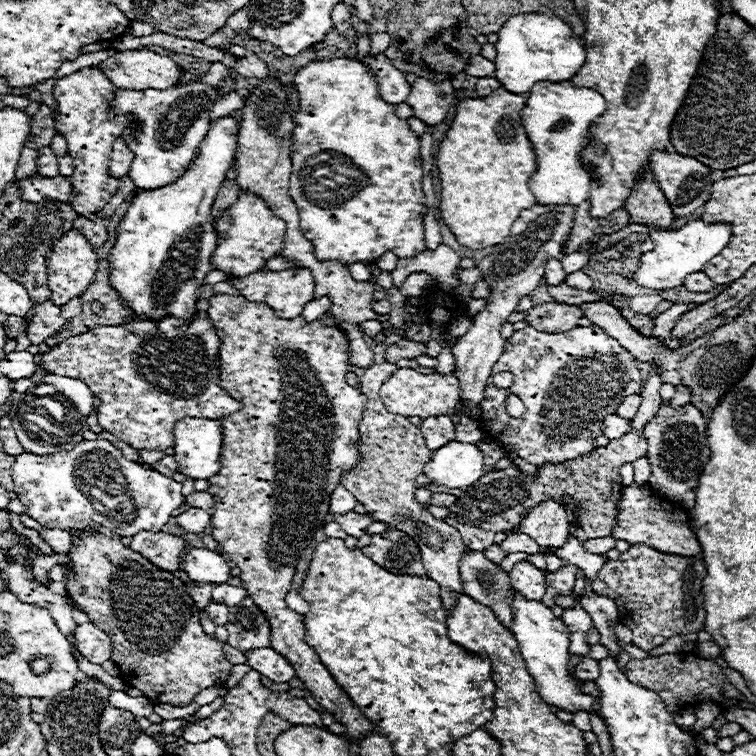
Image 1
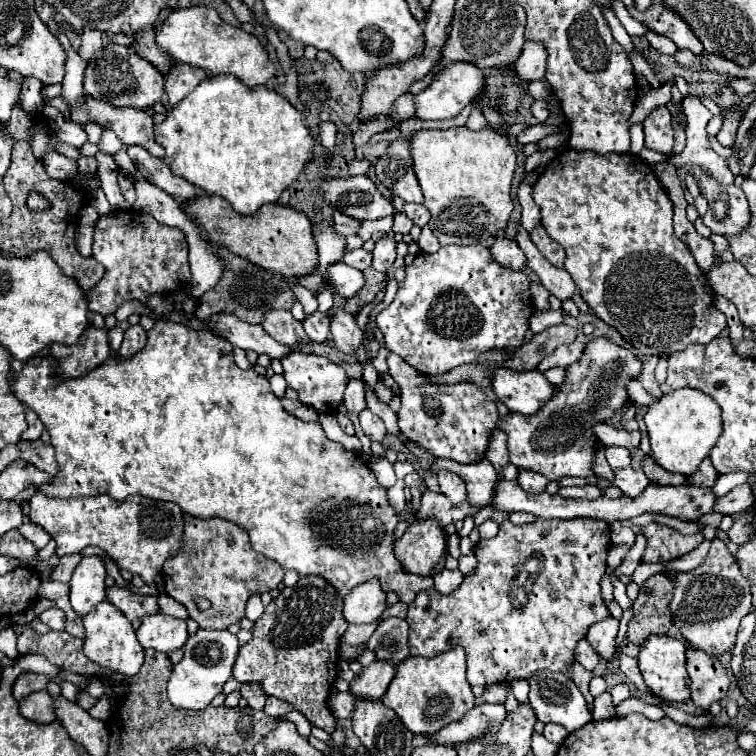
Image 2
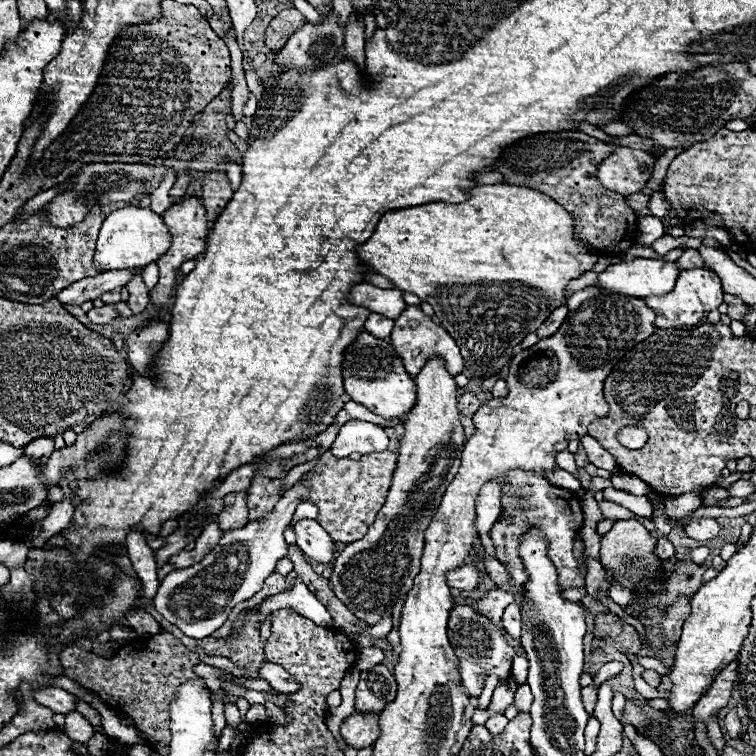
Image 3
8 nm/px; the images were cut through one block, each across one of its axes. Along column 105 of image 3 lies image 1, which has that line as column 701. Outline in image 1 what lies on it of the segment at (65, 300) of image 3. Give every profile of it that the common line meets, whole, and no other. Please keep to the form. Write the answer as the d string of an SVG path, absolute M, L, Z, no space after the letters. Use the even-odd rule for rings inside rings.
M696 272L692 276L688 276L688 280L684 280L684 288L690 292L710 292L716 284L712 284L712 280L708 280L708 276L704 276L704 272Z

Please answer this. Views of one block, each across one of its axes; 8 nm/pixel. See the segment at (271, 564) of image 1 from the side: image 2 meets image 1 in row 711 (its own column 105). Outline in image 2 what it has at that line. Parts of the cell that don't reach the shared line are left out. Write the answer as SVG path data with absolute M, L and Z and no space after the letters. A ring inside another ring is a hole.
M88 326L86 332L82 332L78 344L74 346L54 344L50 356L54 356L60 362L58 372L62 372L62 376L70 376L70 378L82 376L110 356L108 328Z

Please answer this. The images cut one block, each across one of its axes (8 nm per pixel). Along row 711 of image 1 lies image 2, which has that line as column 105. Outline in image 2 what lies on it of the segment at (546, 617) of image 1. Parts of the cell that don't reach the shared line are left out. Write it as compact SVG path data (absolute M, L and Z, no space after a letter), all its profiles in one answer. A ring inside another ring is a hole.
M100 556L82 558L70 580L70 604L80 614L86 616L102 600L106 600L106 566Z

